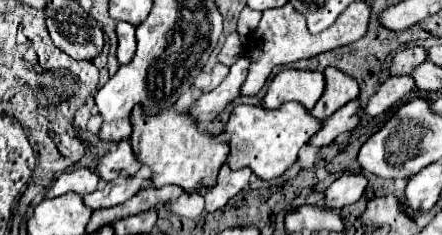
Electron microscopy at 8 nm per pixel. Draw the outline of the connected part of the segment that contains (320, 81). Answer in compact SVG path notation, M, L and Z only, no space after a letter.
M281 69L269 83L261 105L265 109L273 109L273 107L281 107L281 103L297 101L303 107L313 109L323 89L325 89L325 79L323 73L319 71Z

